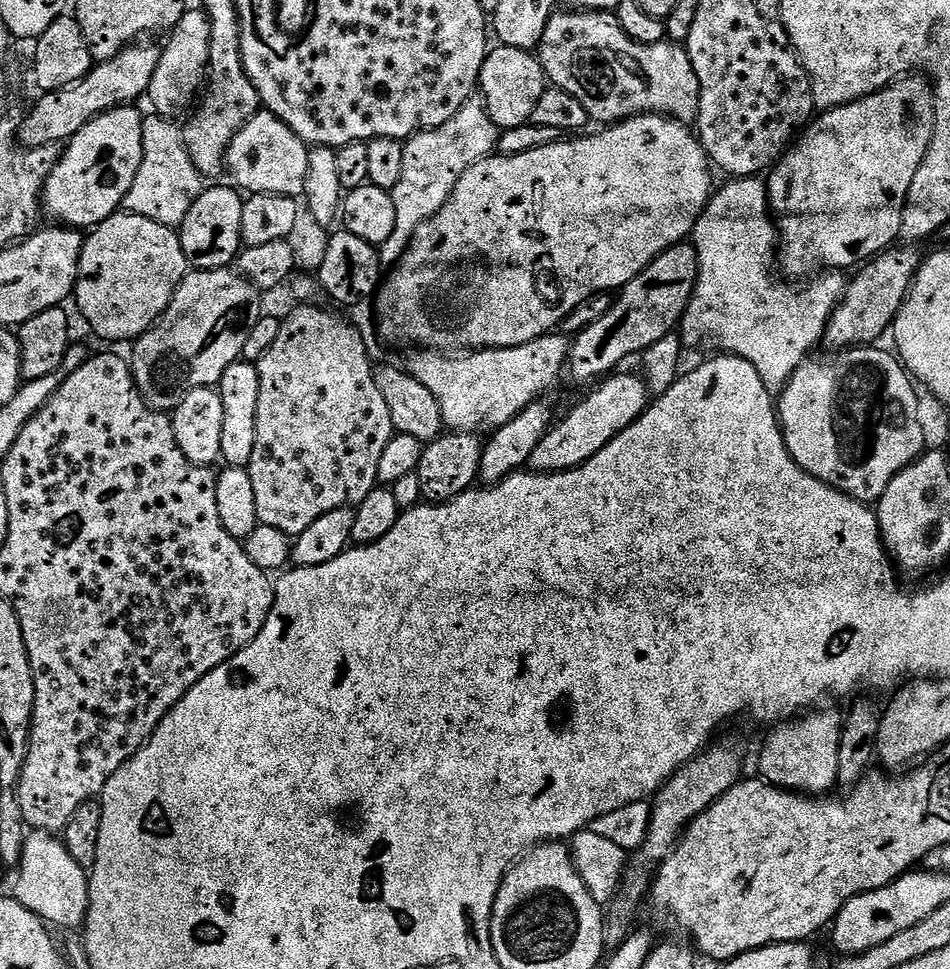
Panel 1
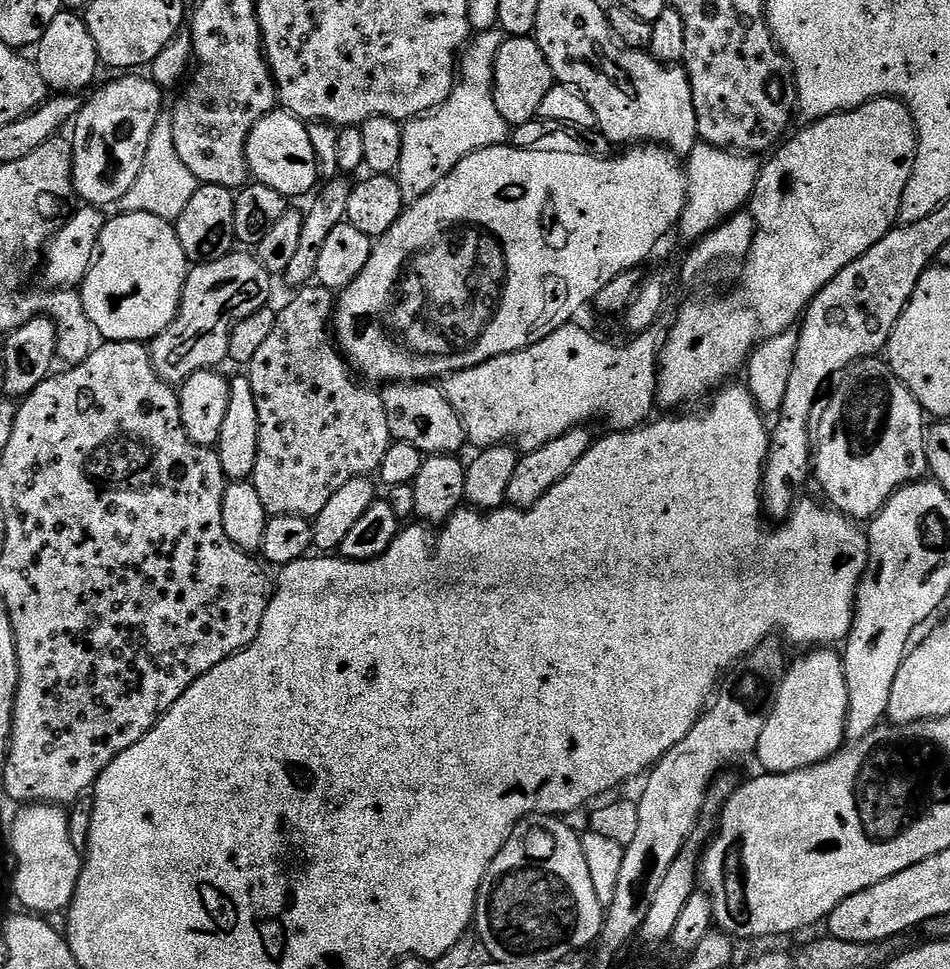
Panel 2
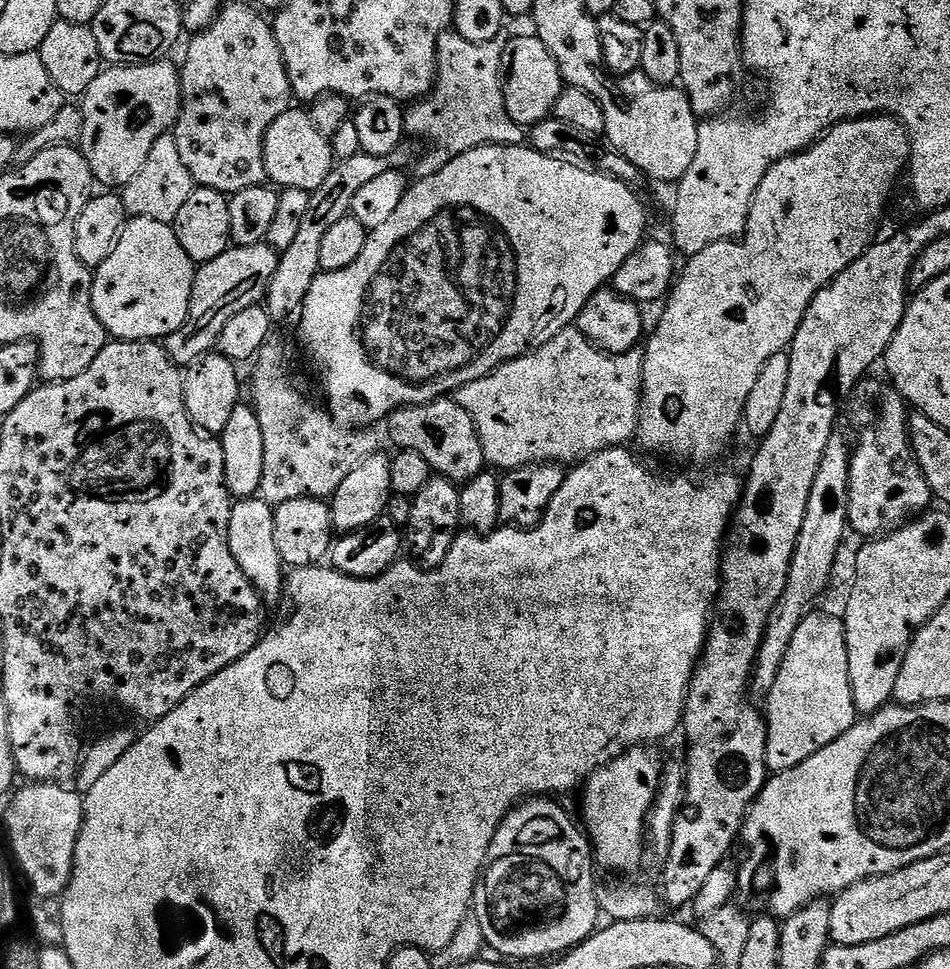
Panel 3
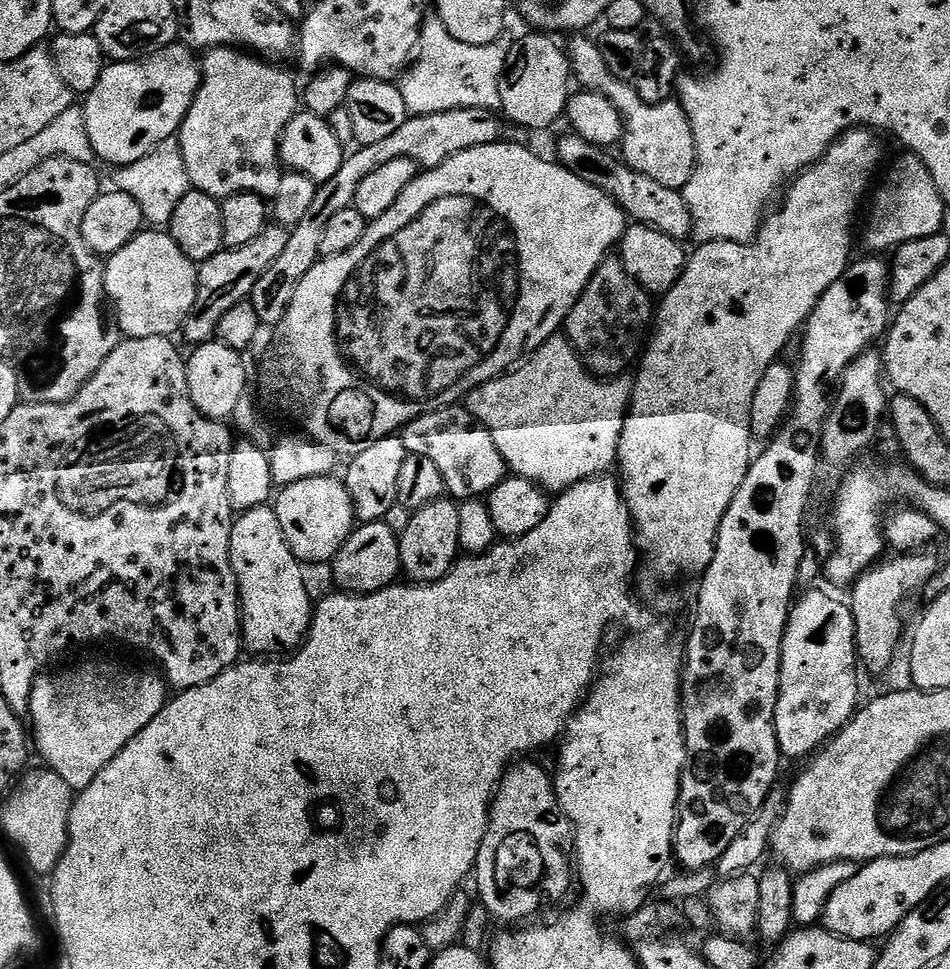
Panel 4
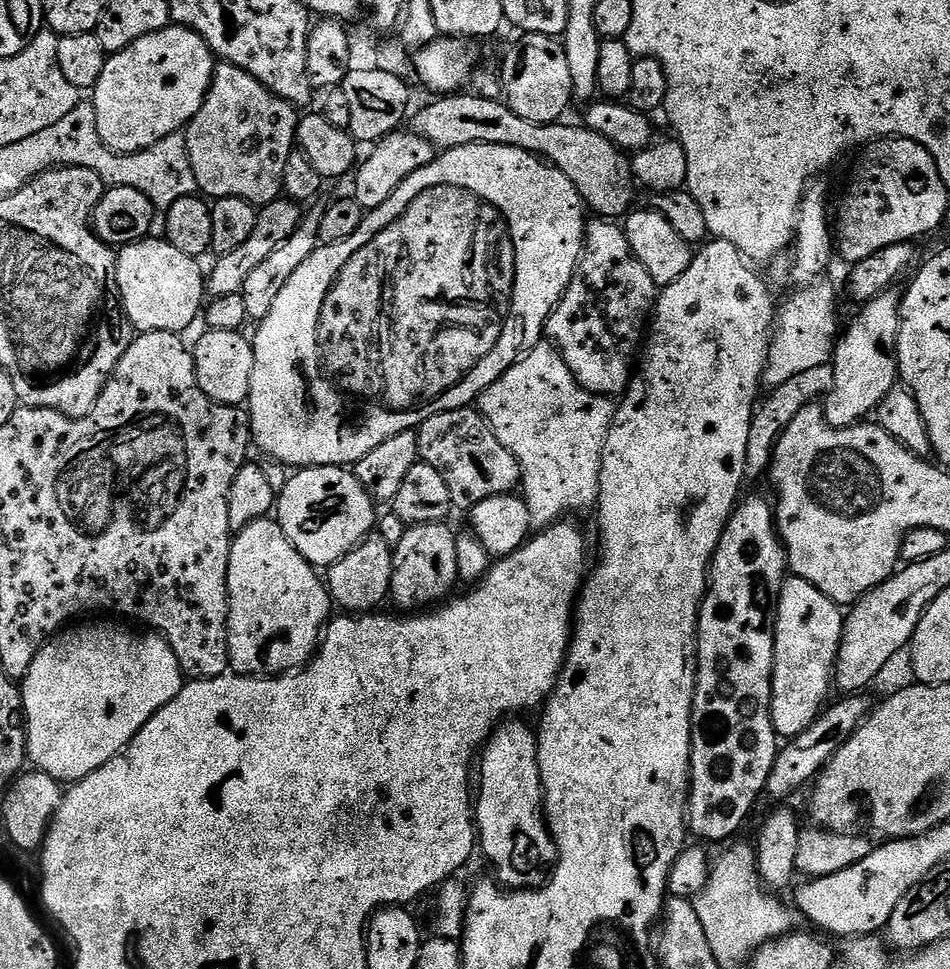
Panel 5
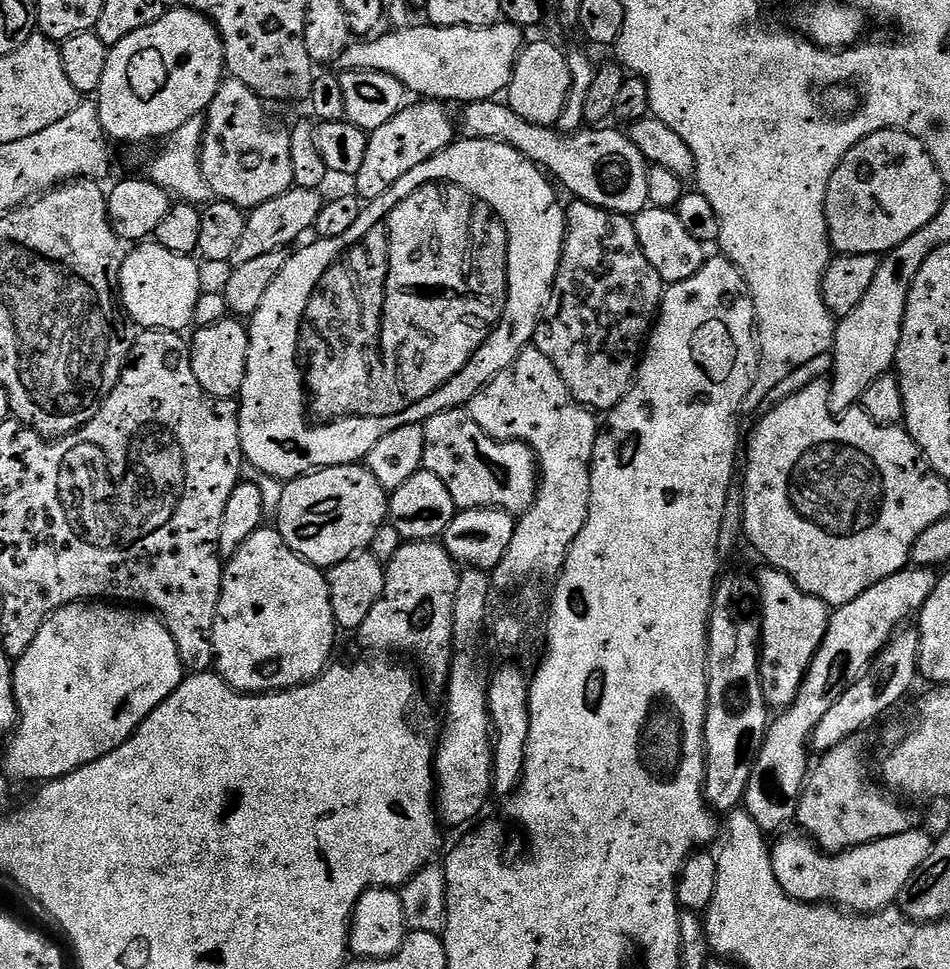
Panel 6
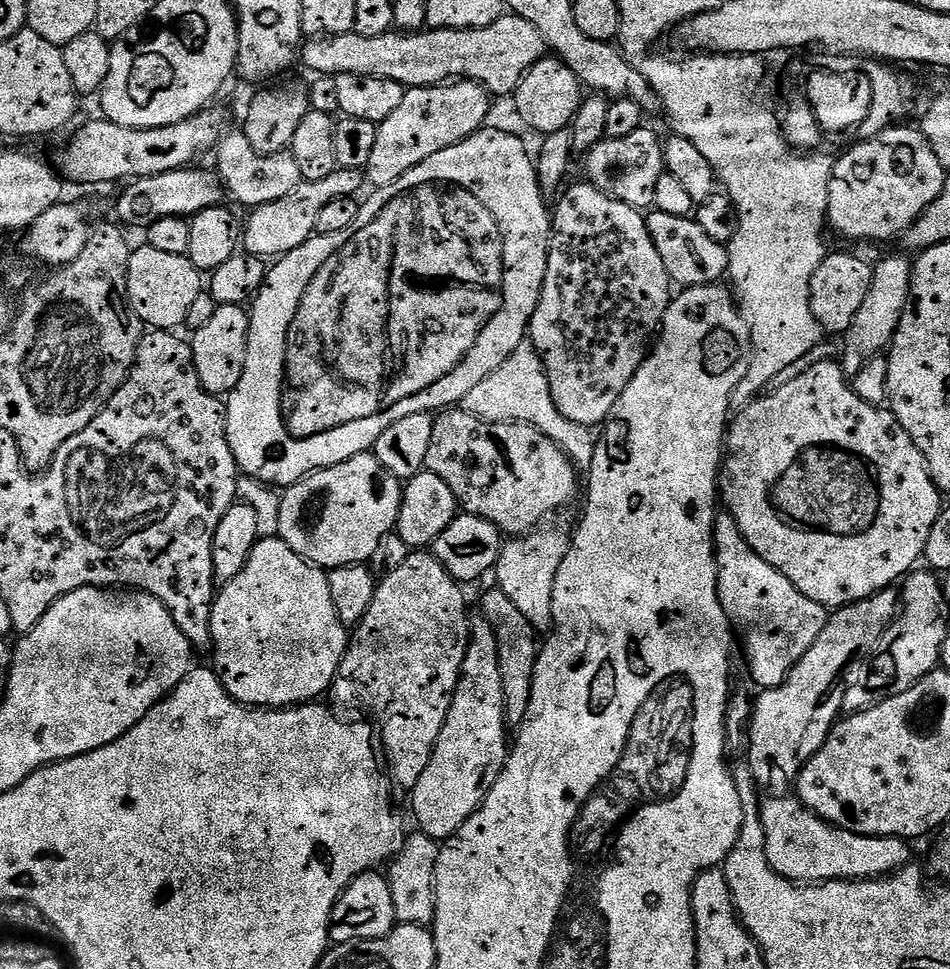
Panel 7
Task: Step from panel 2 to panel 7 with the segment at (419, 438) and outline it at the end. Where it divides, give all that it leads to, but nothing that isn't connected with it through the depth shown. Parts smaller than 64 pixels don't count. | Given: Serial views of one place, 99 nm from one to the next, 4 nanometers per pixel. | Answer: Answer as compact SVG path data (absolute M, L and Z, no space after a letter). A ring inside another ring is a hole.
M444 410L436 416L434 435L430 437L430 450L426 450L424 466L427 471L438 474L438 478L454 490L457 505L467 515L486 518L486 522L512 538L545 523L544 512L559 513L556 511L576 496L576 465L537 428L529 424L488 424L463 410Z

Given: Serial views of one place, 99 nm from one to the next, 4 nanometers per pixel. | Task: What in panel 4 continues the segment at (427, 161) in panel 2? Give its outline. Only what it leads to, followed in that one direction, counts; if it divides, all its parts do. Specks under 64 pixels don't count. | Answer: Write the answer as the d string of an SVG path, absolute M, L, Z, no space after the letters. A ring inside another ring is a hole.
M425 15L420 26L418 51L410 67L398 77L398 87L408 115L425 116L459 108L499 109L500 78L504 75L510 47L506 41L501 38L486 46L470 46L466 42L458 42L458 38L442 26L439 16Z

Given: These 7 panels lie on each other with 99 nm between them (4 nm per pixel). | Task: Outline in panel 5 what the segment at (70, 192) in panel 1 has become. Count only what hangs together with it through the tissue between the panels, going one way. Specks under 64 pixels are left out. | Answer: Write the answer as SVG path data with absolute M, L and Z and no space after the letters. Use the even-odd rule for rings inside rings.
M169 26L158 30L154 34L146 34L146 38L138 38L138 42L126 46L120 52L111 53L106 62L106 66L102 70L102 78L98 78L98 82L96 83L94 89L94 95L96 95L96 97L91 97L90 100L92 107L96 109L96 129L104 145L107 146L107 148L113 148L115 152L141 152L150 146L154 146L154 142L162 142L162 138L181 131L181 129L187 126L198 114L198 110L202 106L202 102L206 98L206 94L212 85L212 75L216 73L217 63L217 57L212 55L210 46L194 29L179 26Z

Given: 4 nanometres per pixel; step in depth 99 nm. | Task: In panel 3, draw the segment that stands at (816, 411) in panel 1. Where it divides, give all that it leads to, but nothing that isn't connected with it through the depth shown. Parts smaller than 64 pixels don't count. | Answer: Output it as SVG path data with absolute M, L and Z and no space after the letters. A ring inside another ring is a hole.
M865 378L850 393L852 416L860 429L856 432L856 444L852 448L852 465L850 466L850 502L848 503L849 529L860 538L876 538L887 534L894 528L913 519L917 514L933 503L932 487L926 482L922 470L916 461L912 444L908 441L909 405L900 397L900 392L891 383L883 379Z

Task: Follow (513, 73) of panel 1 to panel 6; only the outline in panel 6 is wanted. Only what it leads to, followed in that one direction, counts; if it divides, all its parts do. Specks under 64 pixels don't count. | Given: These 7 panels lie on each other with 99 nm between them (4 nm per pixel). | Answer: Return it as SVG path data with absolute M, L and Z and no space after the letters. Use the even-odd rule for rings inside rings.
M536 40L533 44L531 41L520 49L512 81L508 83L506 103L514 110L514 114L526 118L526 122L555 126L566 106L571 85L570 66L565 49L560 49L548 40Z

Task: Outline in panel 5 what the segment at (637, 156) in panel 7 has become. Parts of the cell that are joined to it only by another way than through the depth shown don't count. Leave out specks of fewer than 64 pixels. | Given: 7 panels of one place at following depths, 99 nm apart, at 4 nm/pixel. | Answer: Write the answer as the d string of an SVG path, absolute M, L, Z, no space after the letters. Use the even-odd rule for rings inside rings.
M444 94L433 99L436 100L433 104L426 105L416 117L411 117L410 131L415 136L429 140L437 150L471 144L497 144L526 150L566 174L585 205L591 211L593 208L601 217L620 218L633 207L634 177L629 157L609 140L602 138L602 134L592 132L586 126L575 128L572 124L564 124L565 122L526 122L526 118L518 118L518 114L514 114L514 110L510 110L503 99L479 94L464 95Z

